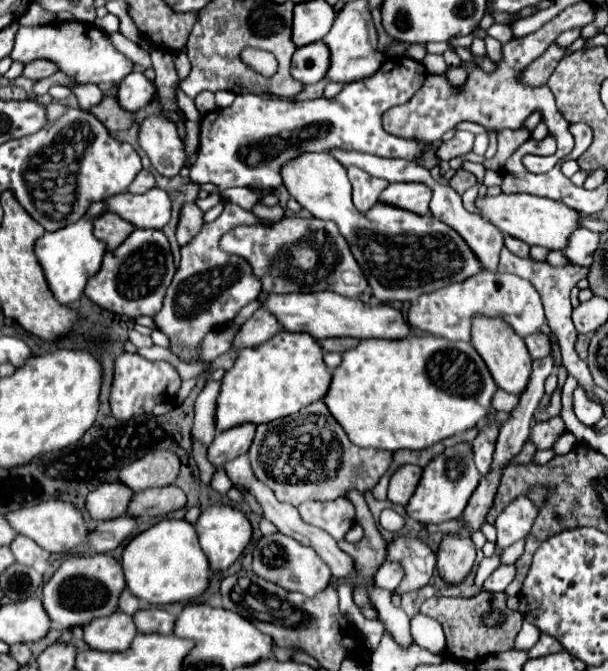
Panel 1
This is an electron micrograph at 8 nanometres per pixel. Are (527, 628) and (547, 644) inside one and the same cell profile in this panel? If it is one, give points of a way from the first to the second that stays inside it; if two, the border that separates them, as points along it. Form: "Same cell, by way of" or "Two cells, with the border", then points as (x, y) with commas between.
Two cells, with the border (528, 651), (538, 642), (541, 633)

